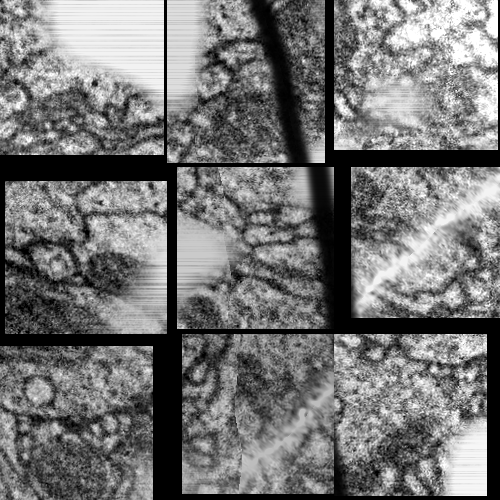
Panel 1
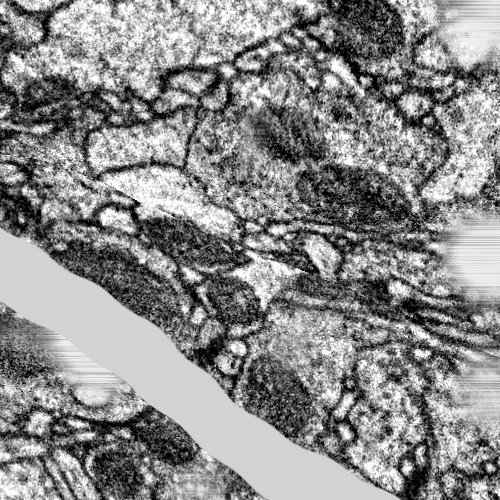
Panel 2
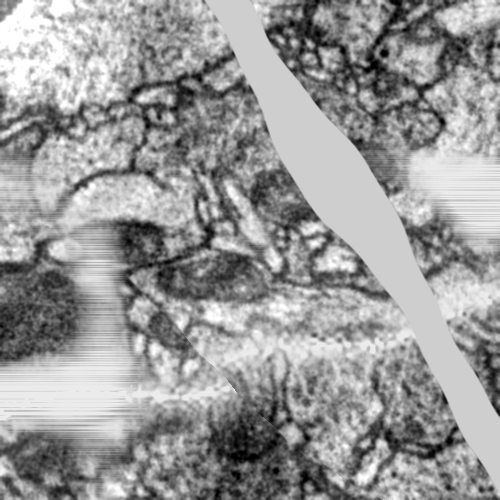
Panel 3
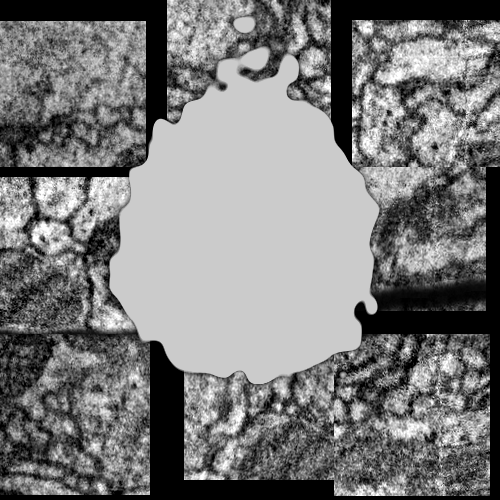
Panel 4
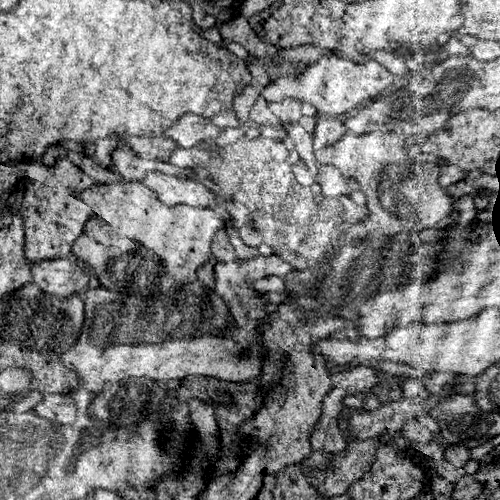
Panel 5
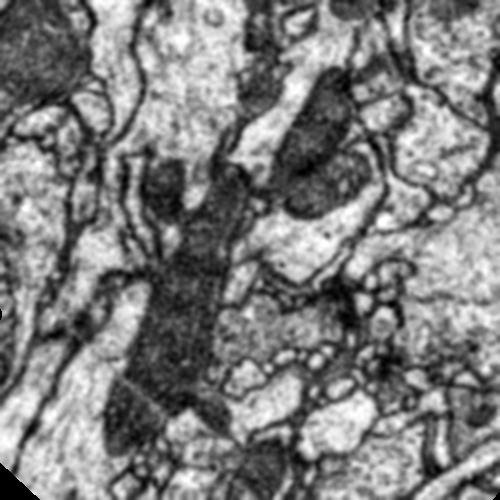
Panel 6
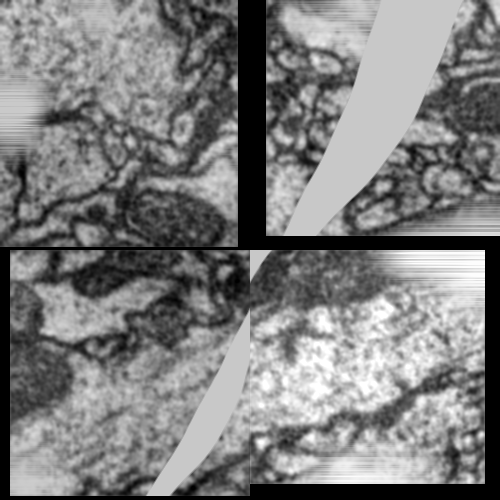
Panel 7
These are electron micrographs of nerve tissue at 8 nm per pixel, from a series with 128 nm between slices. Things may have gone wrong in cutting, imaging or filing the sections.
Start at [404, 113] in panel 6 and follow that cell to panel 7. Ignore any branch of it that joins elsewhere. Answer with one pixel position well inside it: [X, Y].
[91, 237]

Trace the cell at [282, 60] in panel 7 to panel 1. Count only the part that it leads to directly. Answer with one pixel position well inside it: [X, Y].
[234, 55]

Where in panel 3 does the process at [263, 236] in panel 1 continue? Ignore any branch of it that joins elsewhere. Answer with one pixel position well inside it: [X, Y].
[229, 244]

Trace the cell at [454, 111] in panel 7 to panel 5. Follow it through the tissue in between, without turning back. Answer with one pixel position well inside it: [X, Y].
[424, 104]

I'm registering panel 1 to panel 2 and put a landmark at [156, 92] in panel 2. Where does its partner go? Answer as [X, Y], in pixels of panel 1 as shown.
[141, 116]

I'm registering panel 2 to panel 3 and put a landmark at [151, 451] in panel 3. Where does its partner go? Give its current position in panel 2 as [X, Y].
[157, 474]

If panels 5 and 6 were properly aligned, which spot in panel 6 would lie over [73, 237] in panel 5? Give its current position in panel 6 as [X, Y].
[417, 145]

